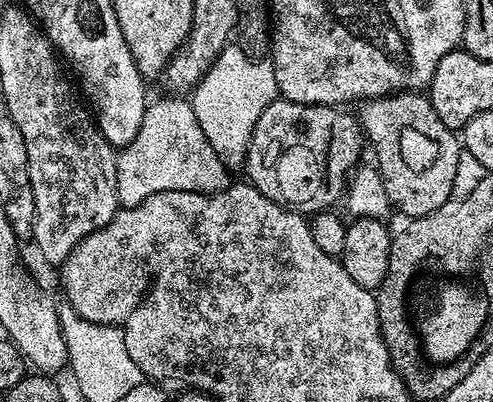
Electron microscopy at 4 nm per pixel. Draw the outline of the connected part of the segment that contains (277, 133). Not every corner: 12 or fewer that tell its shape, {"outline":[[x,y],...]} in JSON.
{"outline":[[271,102],[245,179],[292,212],[335,207],[362,125],[338,106]]}

